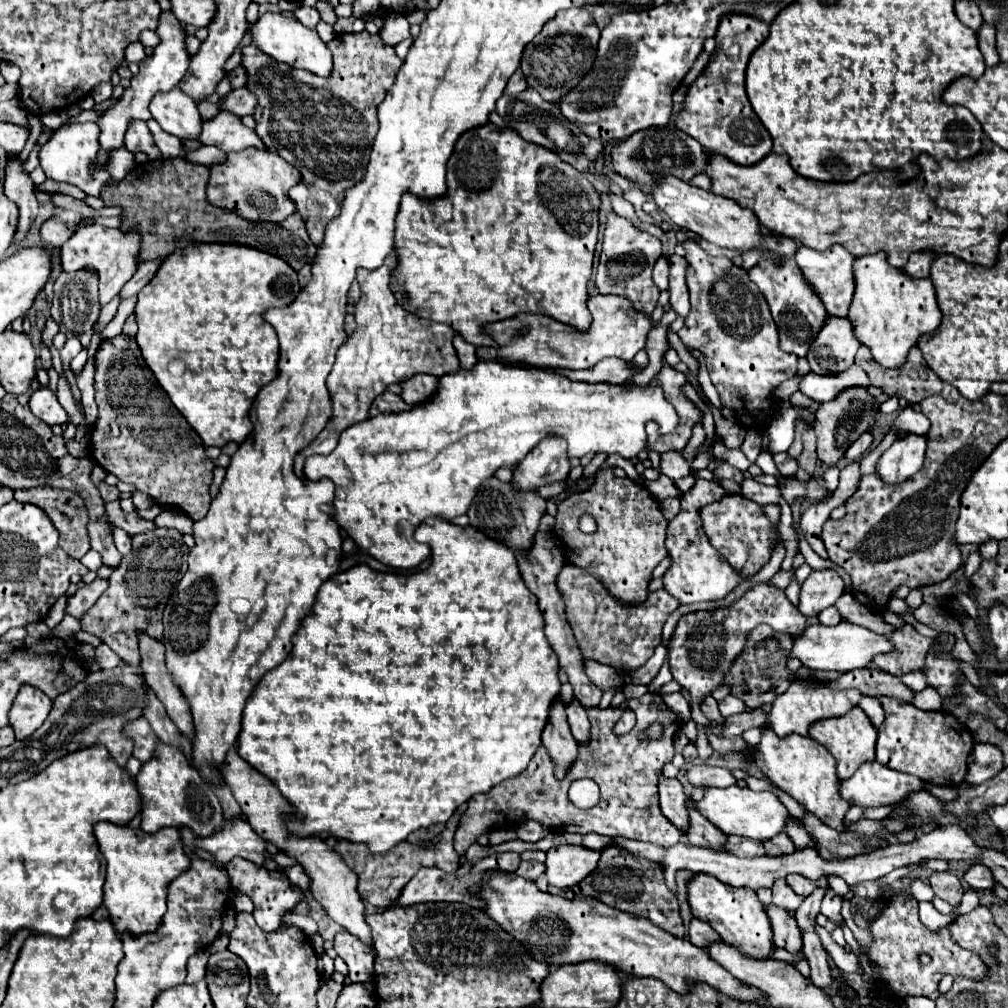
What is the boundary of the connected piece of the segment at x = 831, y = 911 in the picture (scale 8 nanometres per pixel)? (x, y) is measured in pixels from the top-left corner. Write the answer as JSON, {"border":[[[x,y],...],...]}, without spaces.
{"border":[[[827,890],[825,898],[823,898],[823,904],[821,904],[821,912],[823,912],[829,920],[837,922],[837,926],[841,926],[841,922],[843,922],[843,916],[841,916],[843,904],[845,904],[845,898],[843,898],[843,896],[835,894],[833,890]]]}

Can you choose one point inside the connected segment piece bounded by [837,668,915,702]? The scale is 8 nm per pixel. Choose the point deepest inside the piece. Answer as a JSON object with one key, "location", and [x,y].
{"location":[871,682]}

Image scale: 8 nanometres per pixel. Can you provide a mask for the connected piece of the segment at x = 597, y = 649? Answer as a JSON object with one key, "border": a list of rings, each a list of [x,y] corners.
{"border":[[[565,564],[561,568],[557,576],[557,588],[563,596],[567,622],[575,632],[583,658],[607,664],[621,672],[631,672],[653,656],[655,646],[661,642],[665,620],[679,608],[677,598],[665,590],[651,592],[645,602],[625,604],[611,596],[611,592],[595,576],[575,564]]]}

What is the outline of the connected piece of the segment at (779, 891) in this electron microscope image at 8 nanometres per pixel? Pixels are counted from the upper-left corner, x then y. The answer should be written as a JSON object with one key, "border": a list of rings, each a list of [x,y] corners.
{"border":[[[777,880],[771,890],[773,890],[773,902],[779,904],[779,906],[785,906],[785,908],[791,910],[791,912],[793,912],[795,908],[799,908],[801,902],[803,902],[803,898],[797,896],[787,884],[783,884],[783,880]]]}

